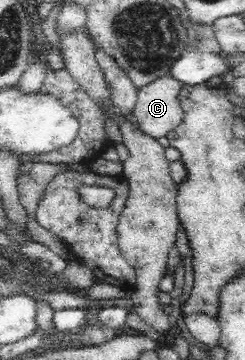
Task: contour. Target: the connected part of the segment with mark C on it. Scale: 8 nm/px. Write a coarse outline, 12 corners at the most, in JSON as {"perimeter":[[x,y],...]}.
{"perimeter":[[163,76],[137,90],[133,116],[158,140],[184,119],[183,84]]}

